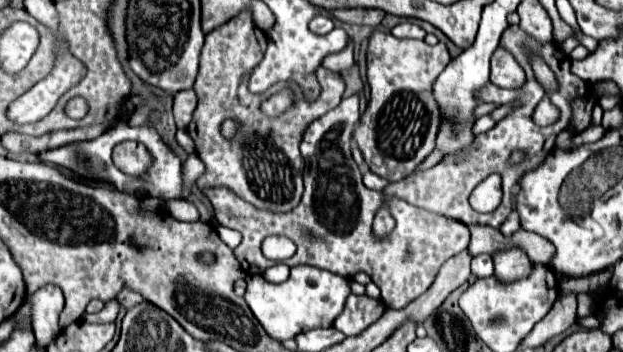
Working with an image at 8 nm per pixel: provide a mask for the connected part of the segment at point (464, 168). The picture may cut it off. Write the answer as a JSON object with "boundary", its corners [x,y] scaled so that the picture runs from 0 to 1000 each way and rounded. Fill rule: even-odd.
{"boundary":[[[815,71],[812,77],[812,88],[803,105],[803,134],[812,139],[815,151],[822,151],[825,168],[831,173],[831,185],[838,185],[838,196],[844,207],[844,241],[838,241],[838,253],[806,253],[806,247],[796,247],[796,241],[787,236],[787,241],[780,241],[780,253],[774,253],[774,293],[793,293],[796,304],[803,304],[803,298],[815,298],[815,293],[831,281],[831,304],[825,304],[787,372],[767,384],[761,395],[761,412],[754,412],[754,435],[735,435],[735,446],[713,446],[706,463],[700,463],[697,474],[681,480],[681,486],[668,480],[665,491],[658,491],[658,503],[620,526],[613,537],[616,560],[623,560],[623,565],[626,560],[648,565],[658,582],[697,599],[703,611],[713,611],[713,616],[722,616],[722,622],[732,622],[732,628],[742,628],[748,639],[770,634],[770,639],[803,645],[809,634],[809,622],[819,611],[819,599],[825,588],[822,582],[822,548],[819,548],[822,526],[831,520],[838,491],[864,474],[873,457],[873,446],[889,423],[896,378],[912,361],[912,344],[915,344],[915,327],[918,327],[915,287],[921,276],[931,276],[934,264],[941,264],[944,236],[918,207],[915,165],[899,159],[899,145],[892,139],[896,134],[892,122],[864,128],[864,116],[857,116],[857,105],[844,105],[844,94],[838,94],[838,82],[831,71]],[[848,128],[860,128],[857,151],[867,156],[880,179],[880,190],[889,202],[889,213],[892,213],[892,224],[899,236],[899,259],[883,270],[886,298],[899,310],[899,332],[896,332],[892,349],[886,349],[880,361],[864,361],[854,344],[854,321],[857,321],[860,298],[867,293],[867,281],[873,276],[873,253],[864,241],[864,230],[860,230],[860,219],[854,207],[854,190],[848,179],[848,162],[841,151],[841,134],[848,134]],[[902,176],[905,176],[905,196],[902,196]],[[825,429],[838,429],[841,435],[841,457],[835,457],[831,469],[819,469],[819,440]],[[790,486],[799,486],[806,497],[806,577],[790,605],[767,605],[767,599],[761,599],[754,588],[751,560],[754,560],[754,548],[761,543],[761,531],[767,520],[774,520],[783,497],[790,497]]]}

